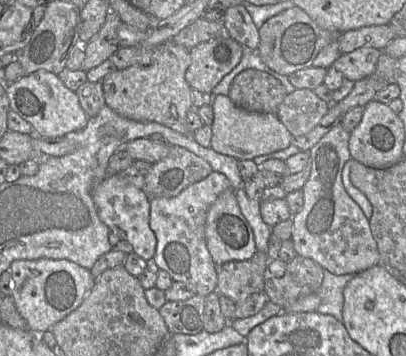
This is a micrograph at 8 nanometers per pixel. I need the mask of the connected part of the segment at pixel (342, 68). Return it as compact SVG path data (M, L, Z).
M361 47L352 52L341 54L333 63L346 79L353 82L372 75L382 51L372 47Z

